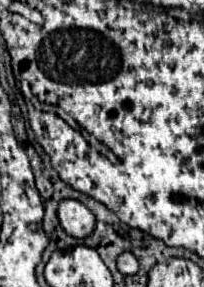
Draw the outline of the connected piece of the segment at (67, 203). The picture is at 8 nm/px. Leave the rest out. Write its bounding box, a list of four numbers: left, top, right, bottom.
[58,200,96,238]

